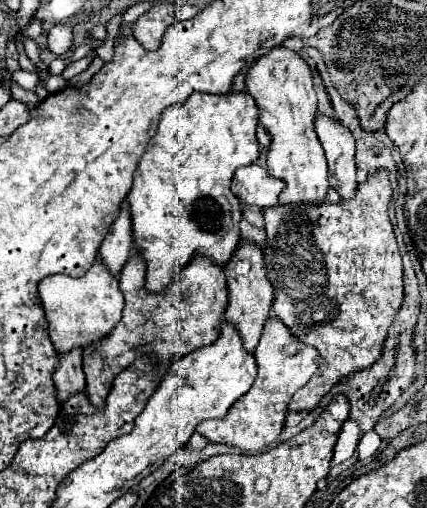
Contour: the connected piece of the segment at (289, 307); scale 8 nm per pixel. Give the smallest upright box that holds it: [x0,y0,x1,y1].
[263,171,403,411]

